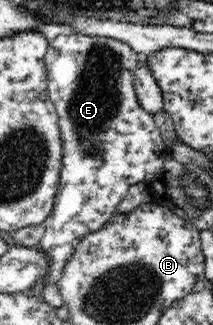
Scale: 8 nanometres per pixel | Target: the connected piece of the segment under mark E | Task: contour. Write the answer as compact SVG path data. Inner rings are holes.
M62 33L49 43L43 59L47 69L46 95L53 101L59 115L63 162L55 203L44 221L45 233L37 246L50 256L50 271L41 278L39 286L30 289L29 294L43 298L43 286L57 283L76 245L112 219L116 207L124 201L132 185L155 179L163 169L164 161L172 157L171 147L162 137L153 114L142 108L137 98L134 76L140 57L125 41L109 37Z

